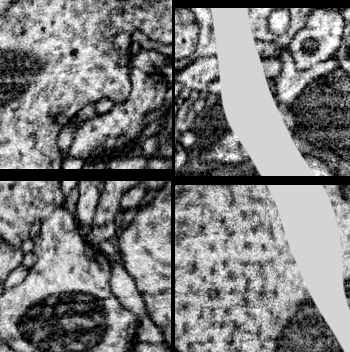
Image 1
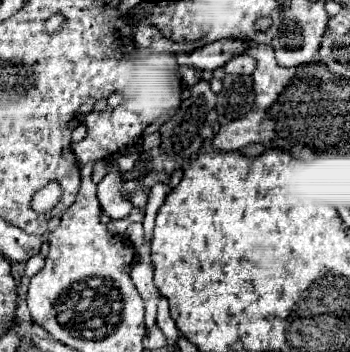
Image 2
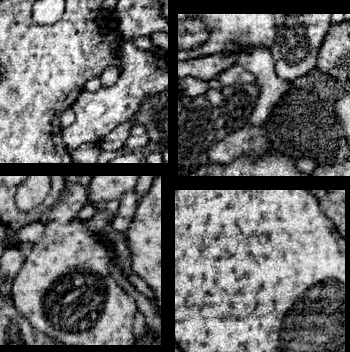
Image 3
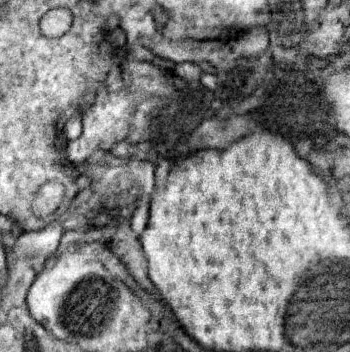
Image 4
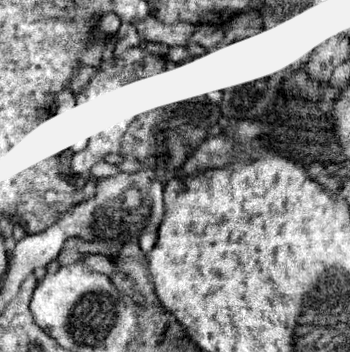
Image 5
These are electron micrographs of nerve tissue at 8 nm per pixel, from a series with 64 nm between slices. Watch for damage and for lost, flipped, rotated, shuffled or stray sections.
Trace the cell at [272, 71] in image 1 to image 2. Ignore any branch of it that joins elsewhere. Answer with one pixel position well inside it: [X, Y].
[244, 66]

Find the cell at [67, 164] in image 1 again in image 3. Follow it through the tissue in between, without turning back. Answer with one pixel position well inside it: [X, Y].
[66, 290]

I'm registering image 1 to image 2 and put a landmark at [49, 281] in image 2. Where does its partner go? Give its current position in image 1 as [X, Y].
[20, 297]

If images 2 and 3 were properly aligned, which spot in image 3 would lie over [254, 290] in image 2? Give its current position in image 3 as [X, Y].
[248, 304]

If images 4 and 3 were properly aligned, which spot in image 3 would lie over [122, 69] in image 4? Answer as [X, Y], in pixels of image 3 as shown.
[115, 55]

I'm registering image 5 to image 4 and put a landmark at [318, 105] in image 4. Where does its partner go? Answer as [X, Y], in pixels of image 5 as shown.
[333, 139]

